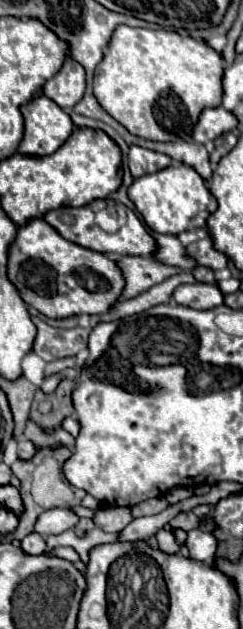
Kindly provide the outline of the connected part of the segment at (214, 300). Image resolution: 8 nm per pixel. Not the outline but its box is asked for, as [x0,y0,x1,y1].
[172,284,224,310]

